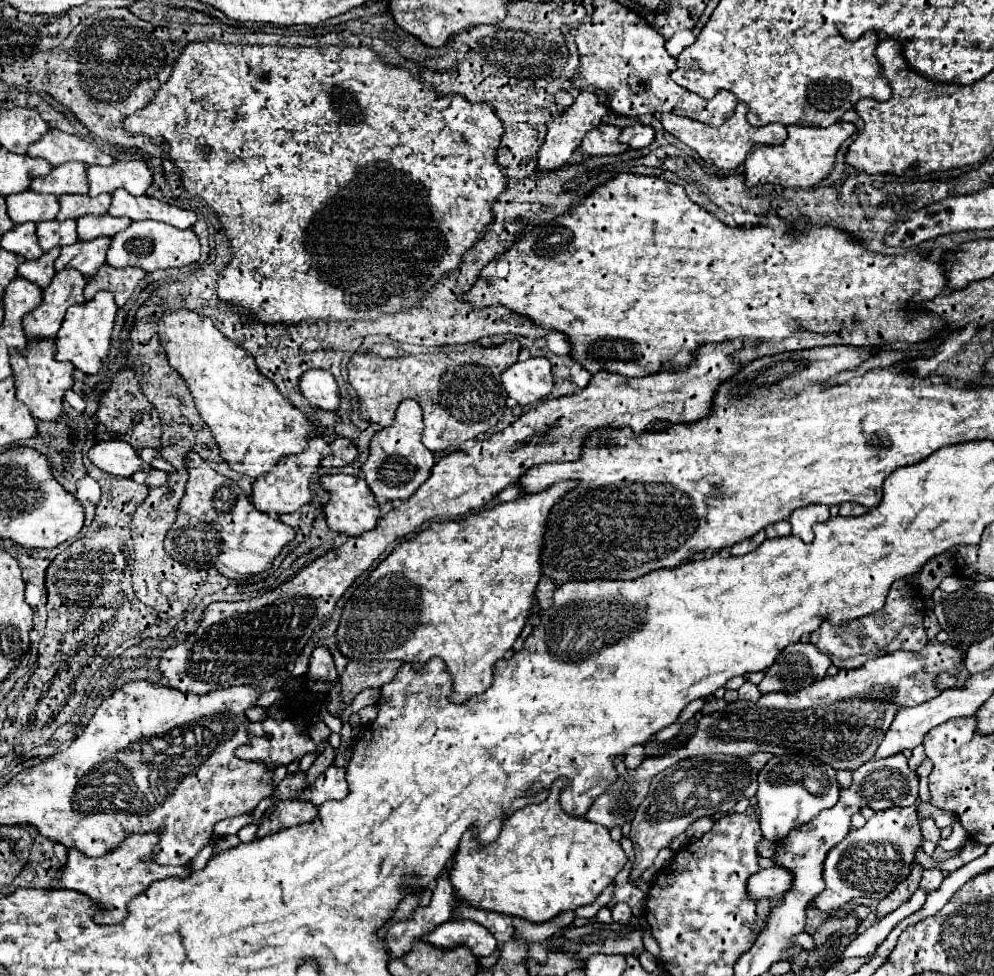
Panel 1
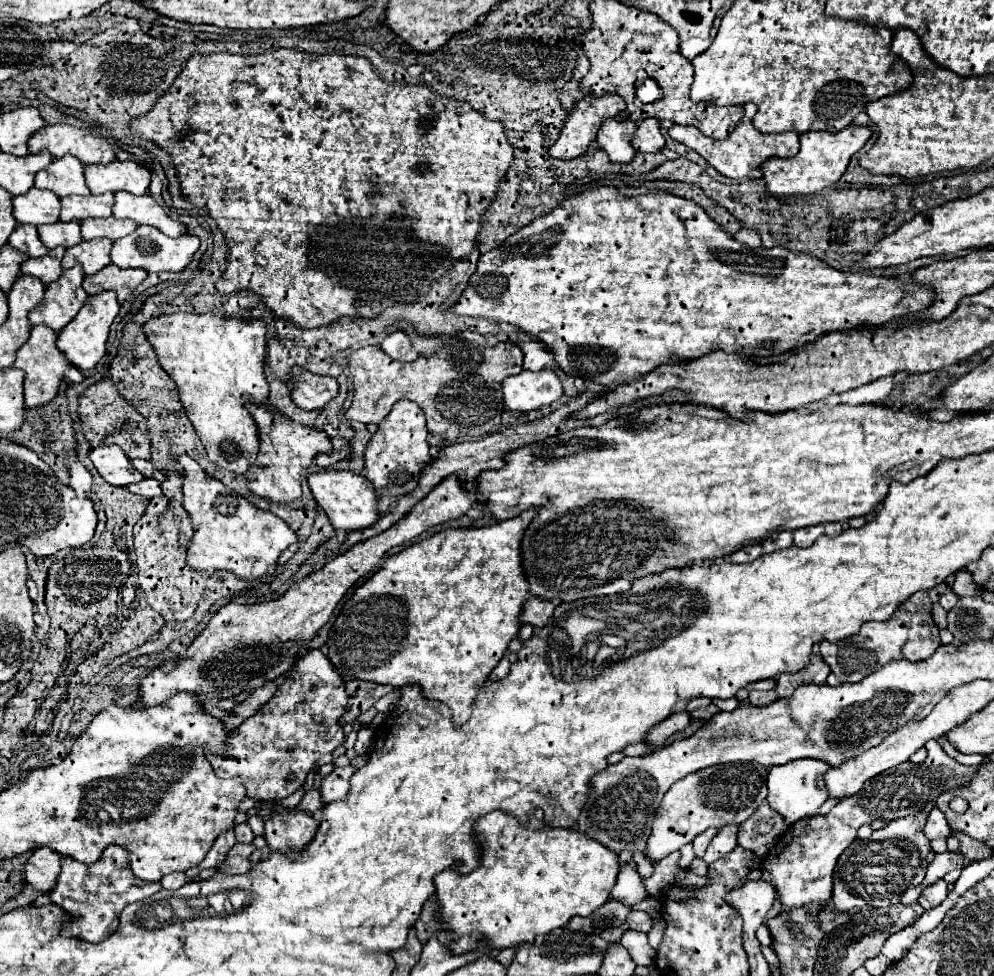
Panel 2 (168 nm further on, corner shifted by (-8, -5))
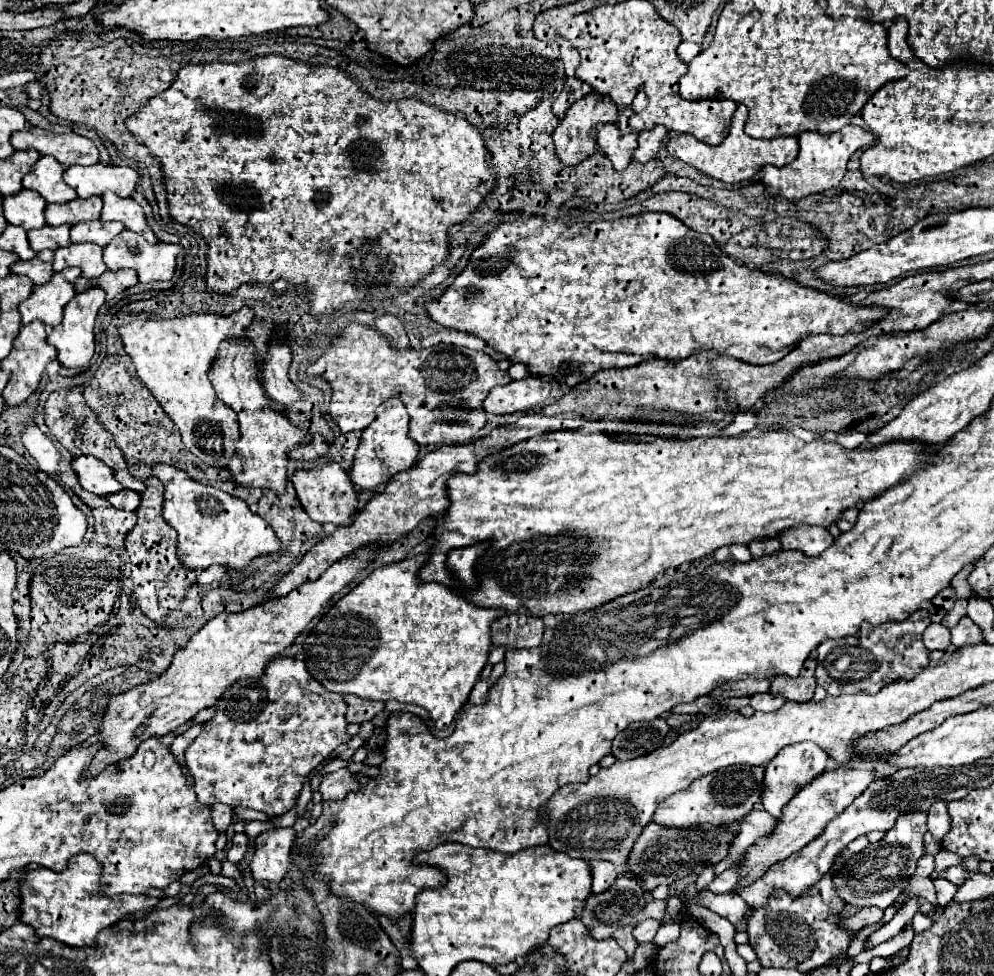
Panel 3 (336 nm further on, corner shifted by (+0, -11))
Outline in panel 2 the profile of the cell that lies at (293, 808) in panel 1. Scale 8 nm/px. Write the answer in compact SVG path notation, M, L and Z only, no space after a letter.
M306 812L296 814L272 814L264 818L264 838L270 852L298 854L302 852L318 832L318 820Z

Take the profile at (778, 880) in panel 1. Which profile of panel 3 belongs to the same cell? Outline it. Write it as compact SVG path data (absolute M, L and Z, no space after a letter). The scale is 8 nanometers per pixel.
M710 890L700 892L696 898L700 904L704 904L706 908L710 908L712 912L720 914L722 918L730 920L734 926L738 926L742 922L742 918L748 914L748 904L734 892L726 892L726 894L712 894Z

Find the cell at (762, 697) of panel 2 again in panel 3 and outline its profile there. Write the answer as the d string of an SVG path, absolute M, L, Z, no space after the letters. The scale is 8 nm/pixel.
M770 692L750 696L750 706L752 706L754 710L760 710L760 712L772 712L772 710L780 708L784 702L786 702L784 698L774 696L774 694L770 694Z

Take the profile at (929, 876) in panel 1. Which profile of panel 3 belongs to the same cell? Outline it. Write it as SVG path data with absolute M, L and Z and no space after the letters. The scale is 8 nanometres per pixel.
M914 896L914 898L908 898L900 908L898 908L898 912L894 914L894 918L888 922L888 924L884 924L882 928L878 928L872 936L870 936L870 948L874 948L876 944L880 944L880 942L884 942L884 940L888 940L888 938L892 938L892 936L896 936L904 926L908 926L910 924L910 920L914 918L914 914L920 910L920 904L918 904L918 896Z

